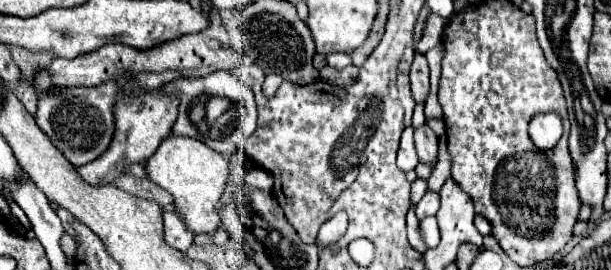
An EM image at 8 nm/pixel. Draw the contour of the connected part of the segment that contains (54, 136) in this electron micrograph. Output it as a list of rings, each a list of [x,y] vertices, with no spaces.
[[[106,81],[96,87],[58,91],[58,97],[44,93],[38,99],[38,111],[34,115],[36,125],[50,137],[50,141],[62,151],[62,155],[74,167],[82,167],[98,159],[112,143],[114,135],[114,103],[118,95],[118,83]]]

